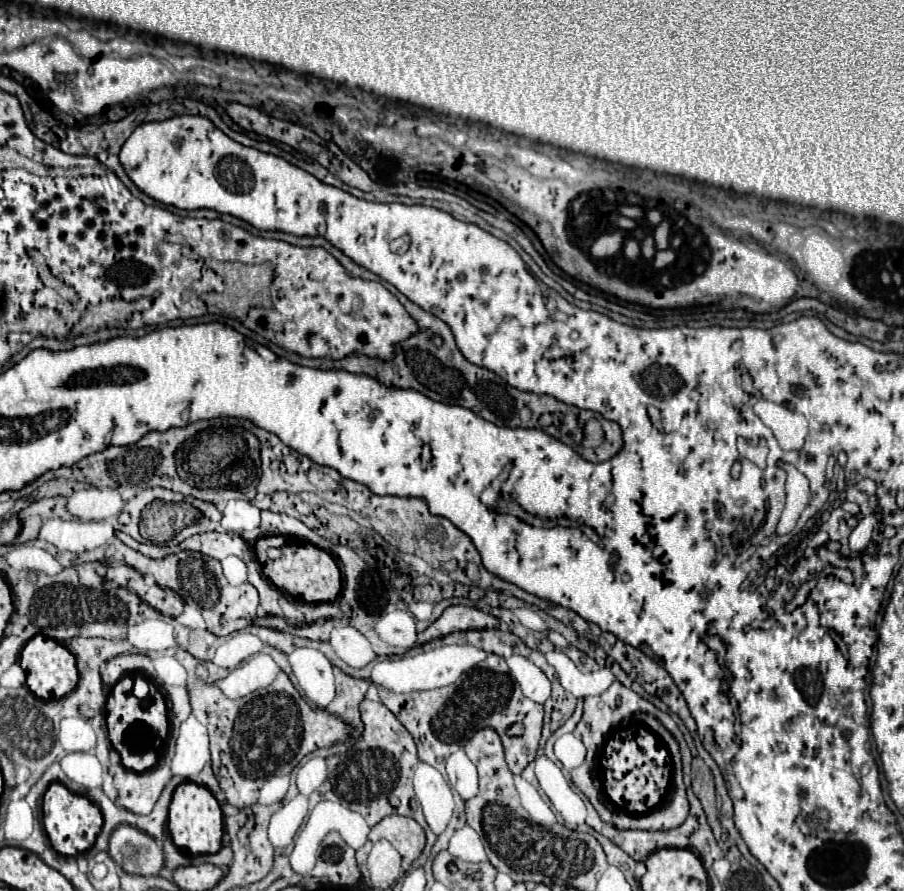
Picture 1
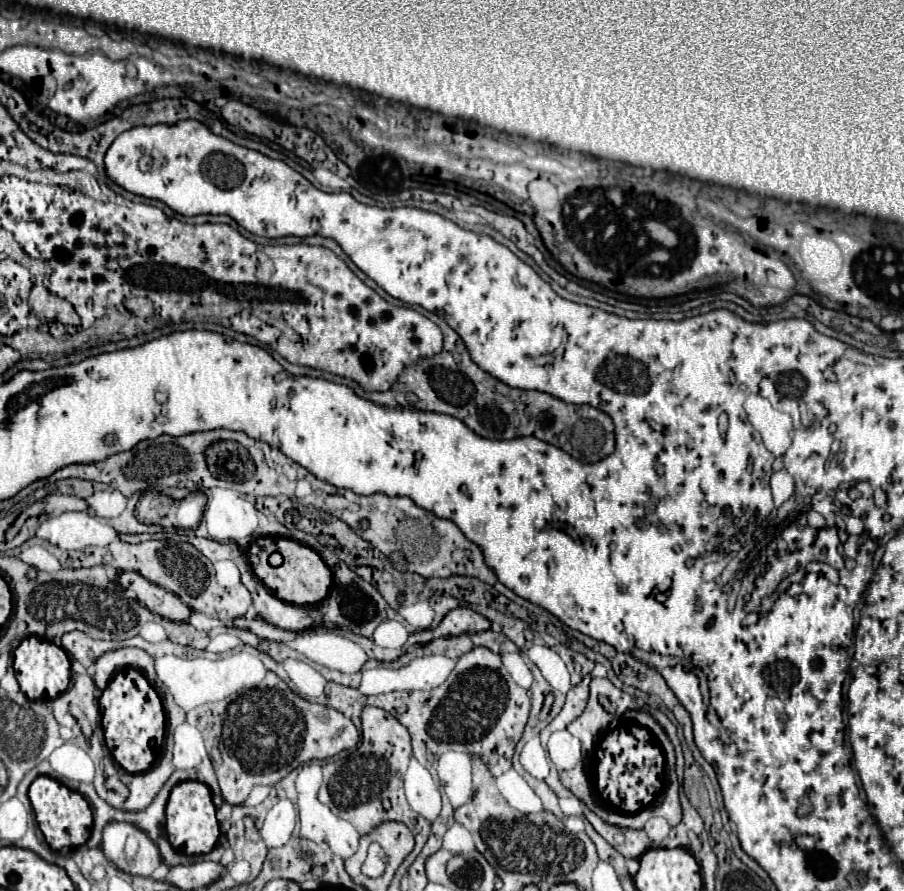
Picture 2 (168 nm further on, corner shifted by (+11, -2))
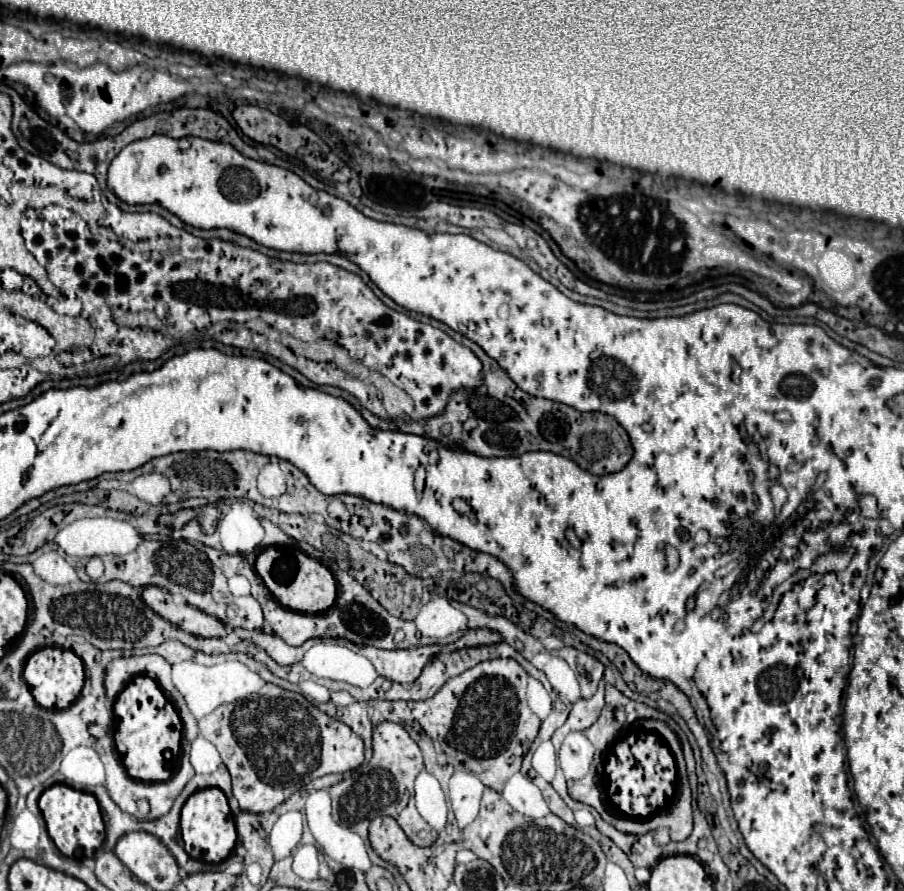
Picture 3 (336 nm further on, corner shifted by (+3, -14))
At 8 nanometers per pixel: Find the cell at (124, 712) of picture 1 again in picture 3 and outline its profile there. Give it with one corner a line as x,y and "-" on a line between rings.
136,676
114,702
114,740
124,768
134,780
162,782
176,772
182,722
164,692
148,676

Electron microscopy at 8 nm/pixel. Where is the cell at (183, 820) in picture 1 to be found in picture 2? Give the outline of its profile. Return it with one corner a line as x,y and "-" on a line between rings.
186,780
180,782
172,792
166,806
166,832
168,840
176,850
182,850
184,854
208,854
218,838
220,838
220,826
216,820
216,808
212,802
212,792
206,784

